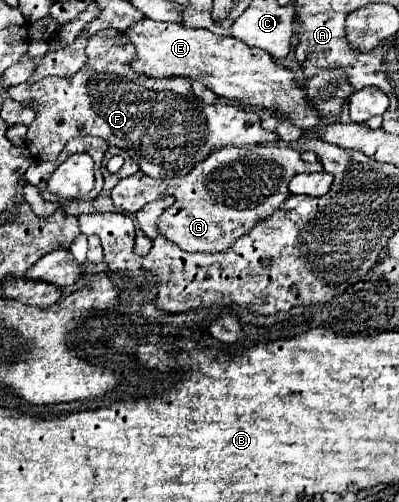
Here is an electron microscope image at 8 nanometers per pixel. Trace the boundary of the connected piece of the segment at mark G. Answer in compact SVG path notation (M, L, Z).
M286 144L224 148L212 152L186 176L156 180L138 170L134 176L118 182L112 190L112 200L118 208L134 214L148 202L166 194L174 196L176 202L158 218L158 232L186 252L214 254L230 250L230 246L252 230L256 222L270 218L288 198L288 180L294 174L318 170L322 170L322 164L302 164L300 152Z

